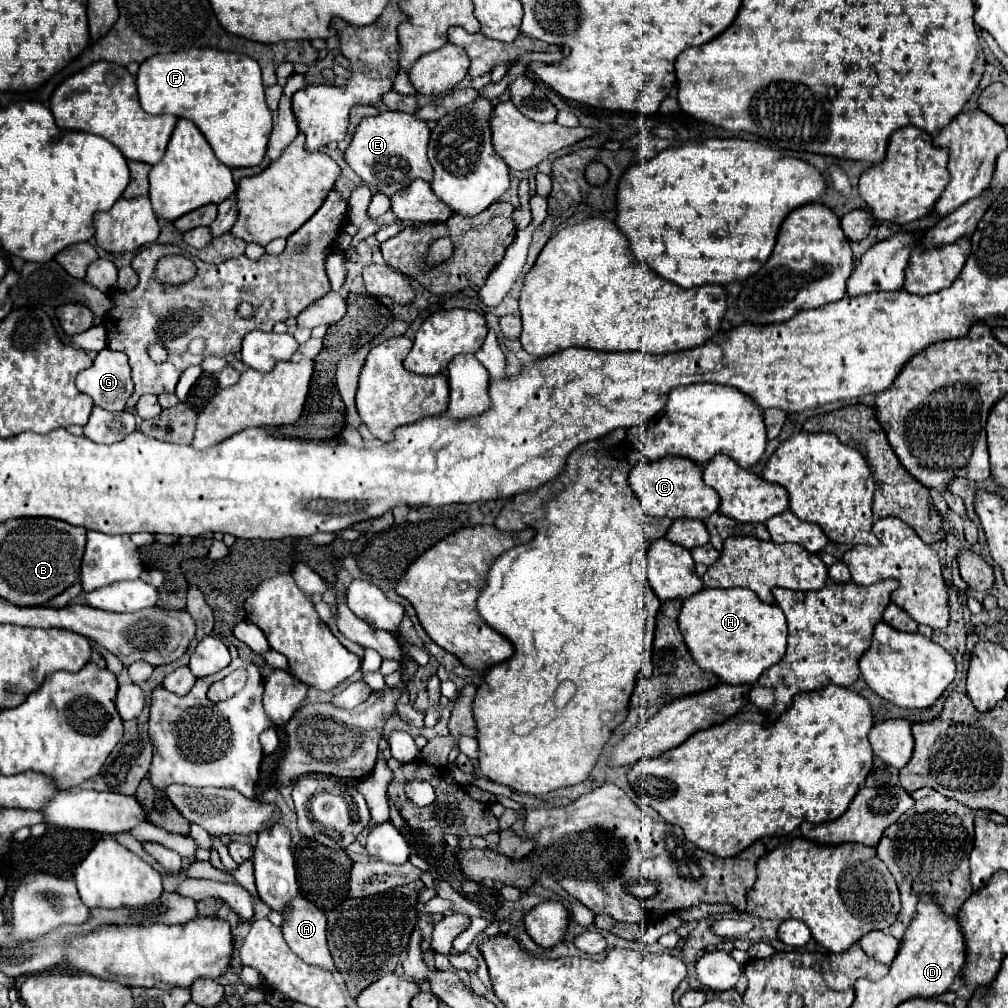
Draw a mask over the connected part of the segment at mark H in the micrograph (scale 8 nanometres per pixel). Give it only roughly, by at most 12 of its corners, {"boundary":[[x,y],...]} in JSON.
{"boundary":[[747,588],[687,598],[693,662],[753,684],[783,658],[781,608]]}

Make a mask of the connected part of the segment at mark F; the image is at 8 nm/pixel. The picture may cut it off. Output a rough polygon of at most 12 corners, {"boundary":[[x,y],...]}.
{"boundary":[[209,48],[141,62],[147,114],[195,122],[231,170],[273,124],[253,58]]}

